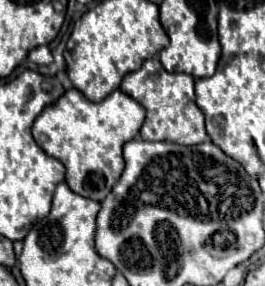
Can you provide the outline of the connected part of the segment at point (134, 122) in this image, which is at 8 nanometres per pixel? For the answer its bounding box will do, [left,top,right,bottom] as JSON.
[31,88,145,202]

